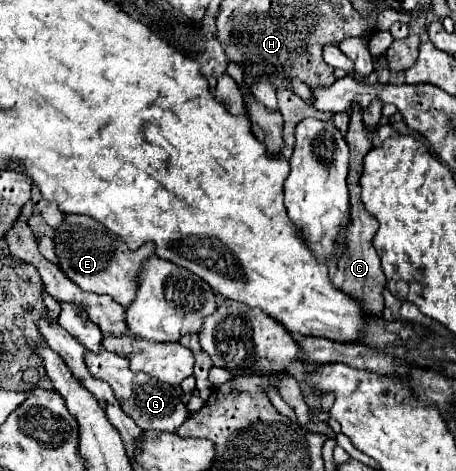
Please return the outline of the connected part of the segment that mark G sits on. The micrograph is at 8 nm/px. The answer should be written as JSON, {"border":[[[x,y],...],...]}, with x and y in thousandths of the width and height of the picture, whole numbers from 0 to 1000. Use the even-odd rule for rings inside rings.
{"border":[[[224,741],[219,749],[189,745],[184,766],[193,771],[193,788],[197,788],[202,800],[211,800],[219,809],[232,809],[246,822],[263,864],[272,868],[276,881],[285,881],[298,894],[298,902],[307,911],[316,911],[316,915],[351,911],[351,915],[386,919],[390,907],[412,885],[412,868],[399,860],[399,851],[395,851],[395,843],[390,843],[390,834],[386,834],[386,826],[377,817],[355,813],[355,809],[346,809],[342,800],[333,800],[325,792],[285,788],[281,762]]]}

